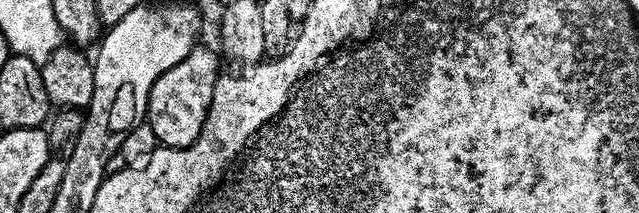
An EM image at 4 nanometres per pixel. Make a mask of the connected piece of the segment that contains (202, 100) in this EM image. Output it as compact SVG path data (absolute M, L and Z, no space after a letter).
M194 44L188 56L160 75L149 91L146 121L155 131L158 143L164 147L185 148L202 132L220 71L218 53L203 44Z

